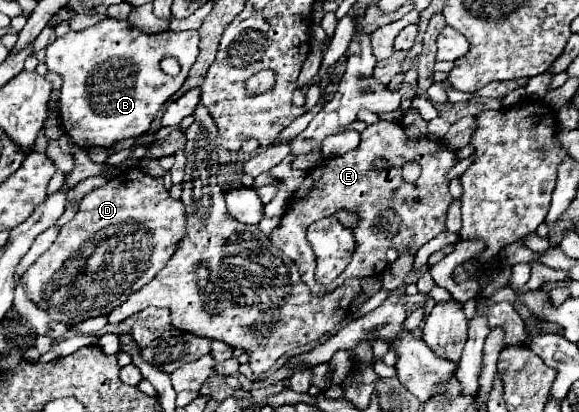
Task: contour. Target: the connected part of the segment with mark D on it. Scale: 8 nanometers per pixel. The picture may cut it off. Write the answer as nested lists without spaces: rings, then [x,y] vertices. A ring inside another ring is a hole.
[[[136,168],[126,170],[130,178],[114,176],[102,188],[92,190],[80,200],[76,216],[62,226],[56,242],[24,272],[22,286],[26,296],[52,320],[68,326],[92,316],[106,316],[112,308],[126,302],[130,294],[146,286],[170,260],[176,244],[186,232],[186,214],[180,200],[172,200],[160,178],[152,178]],[[88,262],[96,262],[92,268]]]

